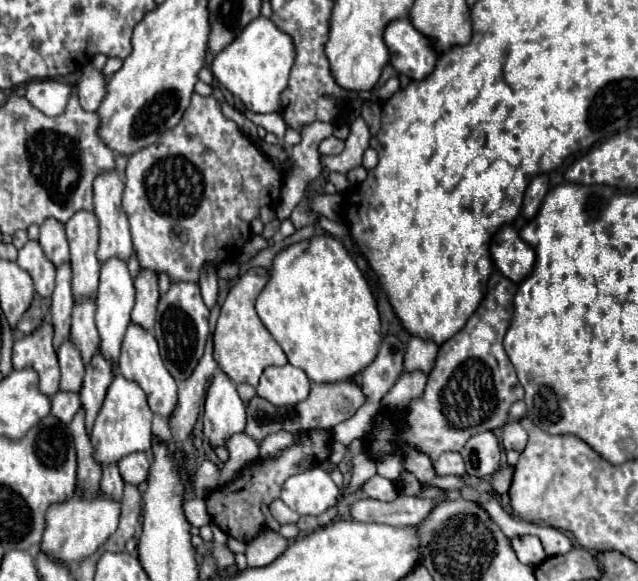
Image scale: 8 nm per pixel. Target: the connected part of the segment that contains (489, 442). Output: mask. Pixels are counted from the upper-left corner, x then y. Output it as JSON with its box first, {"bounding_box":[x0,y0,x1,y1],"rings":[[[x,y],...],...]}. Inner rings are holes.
{"bounding_box":[461,432,499,478],"rings":[[[481,432],[479,436],[473,436],[461,450],[467,474],[477,478],[491,476],[499,470],[499,454],[499,442],[493,432]]]}

